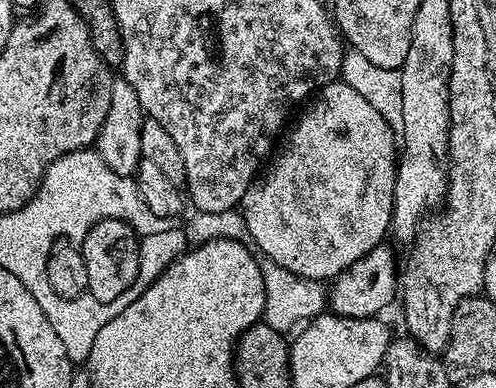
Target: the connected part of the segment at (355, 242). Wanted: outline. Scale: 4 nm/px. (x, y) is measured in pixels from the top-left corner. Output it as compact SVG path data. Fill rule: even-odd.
M335 79L326 82L306 107L307 109L302 113L302 118L295 123L294 130L291 131L290 138L287 139L286 146L282 149L282 154L278 158L275 156L269 162L269 165L271 164L270 170L267 173L265 170L260 179L253 181L248 187L248 191L242 196L240 212L245 232L248 237L250 233L251 239L249 238L249 240L253 242L256 249L256 244L258 244L259 250L257 249L257 252L259 254L264 253L273 264L292 271L297 277L326 283L344 270L349 269L352 263L356 263L356 259L368 255L368 251L372 251L387 240L386 233L388 237L394 220L394 188L398 174L400 145L396 140L396 130L386 122L384 115L380 115L380 111L376 111L376 107L372 107L372 103L368 103L368 99L364 99L364 95L359 95L353 87L348 87L348 83L344 80Z

